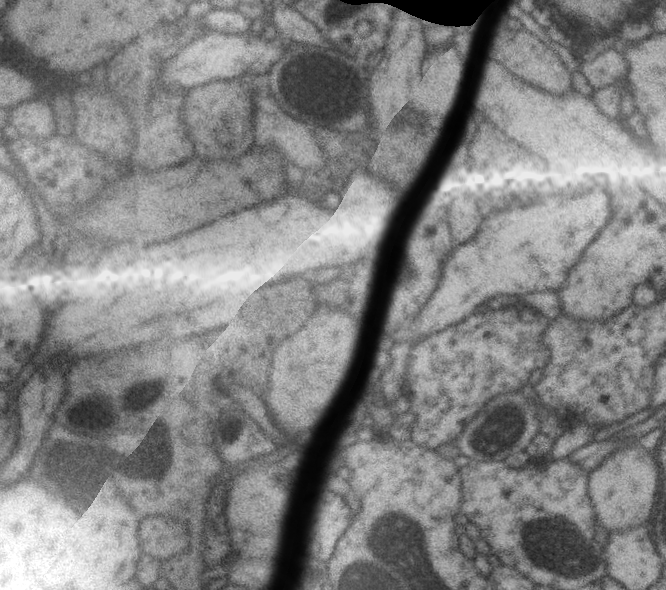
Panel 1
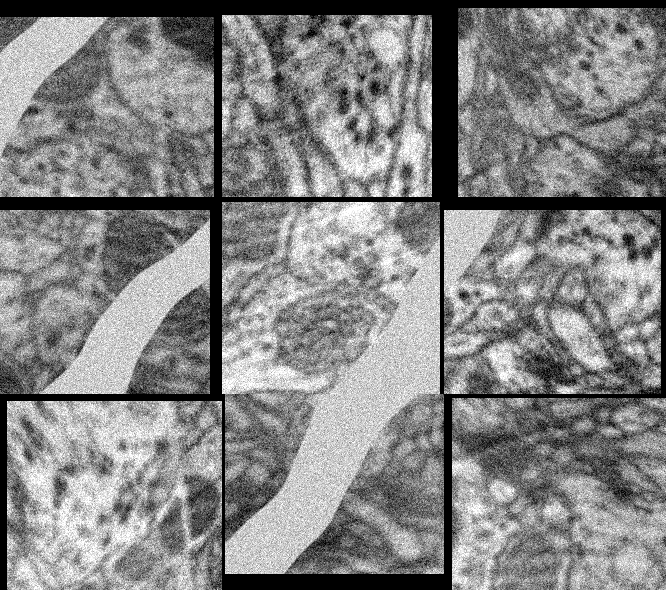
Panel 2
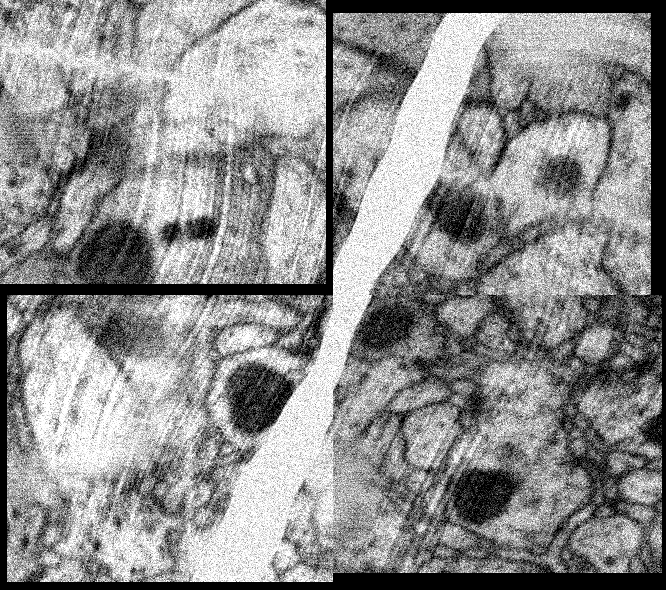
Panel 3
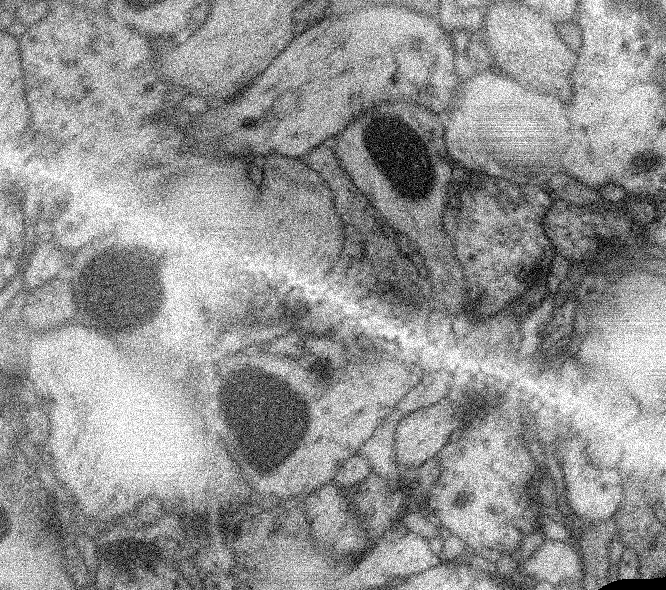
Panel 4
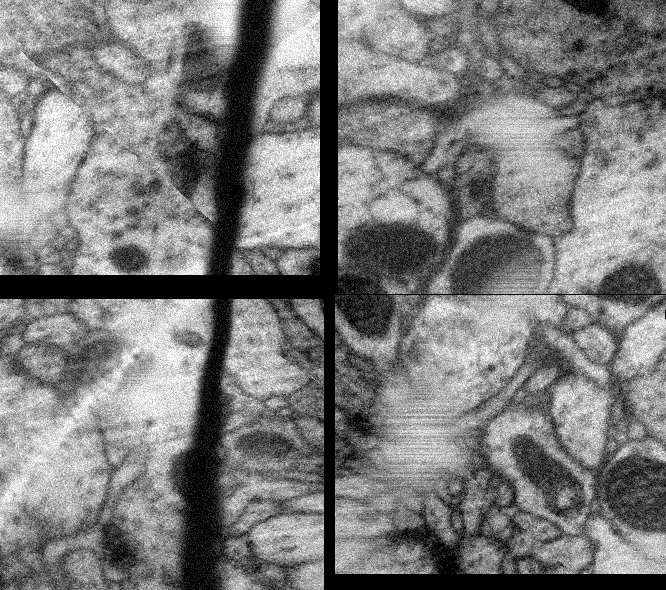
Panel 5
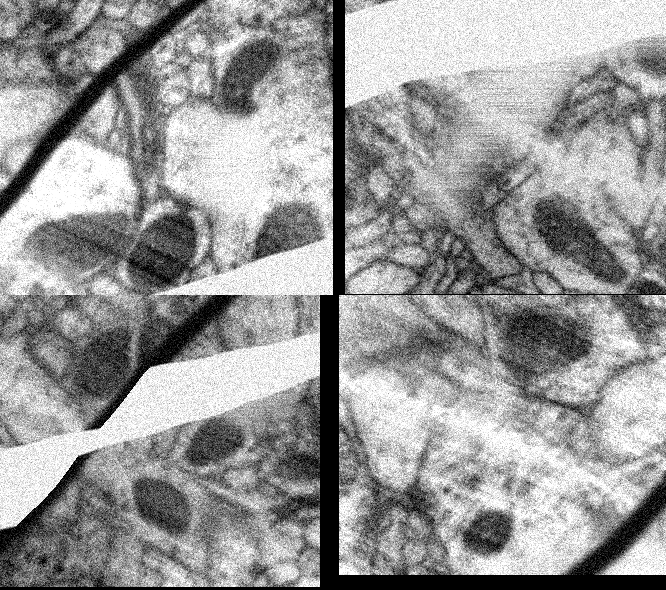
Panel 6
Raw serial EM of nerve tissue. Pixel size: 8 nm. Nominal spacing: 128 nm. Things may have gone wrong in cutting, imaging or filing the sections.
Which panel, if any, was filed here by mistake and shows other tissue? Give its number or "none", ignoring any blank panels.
2

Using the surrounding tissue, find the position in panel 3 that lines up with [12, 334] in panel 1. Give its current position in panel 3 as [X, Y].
[26, 196]

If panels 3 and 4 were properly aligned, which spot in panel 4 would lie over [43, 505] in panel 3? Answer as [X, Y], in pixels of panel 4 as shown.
[42, 546]

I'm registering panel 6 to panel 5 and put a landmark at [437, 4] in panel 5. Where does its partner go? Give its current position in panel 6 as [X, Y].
[131, 5]

